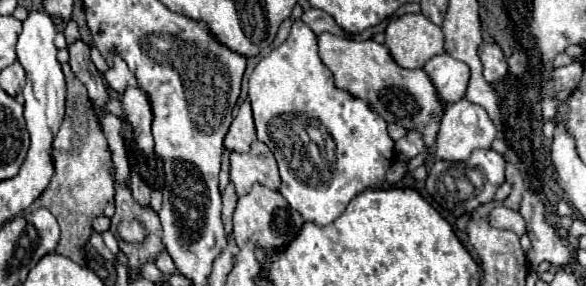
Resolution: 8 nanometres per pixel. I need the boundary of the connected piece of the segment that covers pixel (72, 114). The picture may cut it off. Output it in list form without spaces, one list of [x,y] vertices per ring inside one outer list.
[[[63,64],[63,74],[67,80],[67,112],[63,118],[63,126],[59,128],[53,142],[55,174],[43,194],[26,209],[26,214],[38,208],[51,210],[51,214],[55,214],[61,226],[61,240],[55,250],[67,258],[75,258],[75,262],[85,266],[83,252],[89,240],[91,218],[101,216],[103,208],[107,206],[107,202],[113,200],[115,194],[113,160],[107,136],[101,128],[99,116],[93,110],[87,88],[75,78],[69,64]]]

